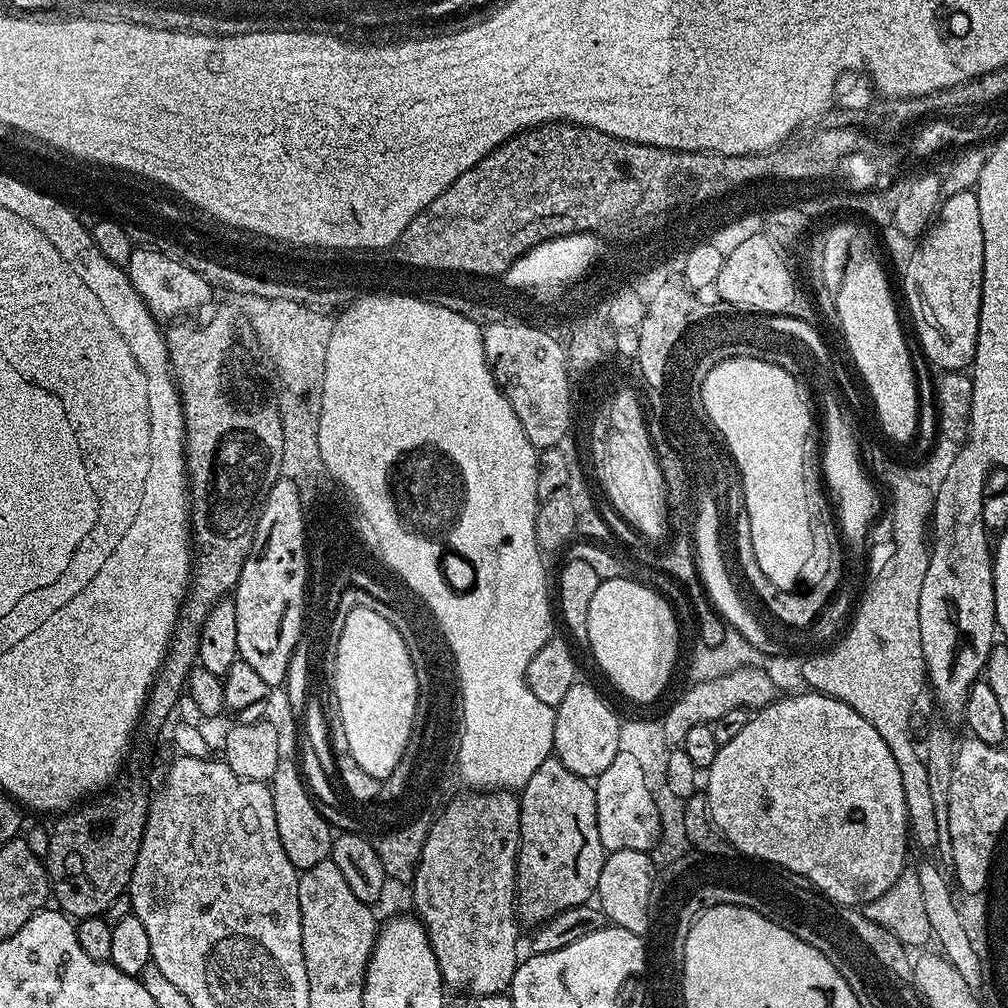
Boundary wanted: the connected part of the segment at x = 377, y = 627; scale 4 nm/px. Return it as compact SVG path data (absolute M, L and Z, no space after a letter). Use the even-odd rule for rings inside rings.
M358 608L344 612L342 617L345 625L336 648L334 707L340 711L354 762L366 774L384 782L394 774L407 743L414 737L412 727L419 698L415 668L406 642L387 615Z

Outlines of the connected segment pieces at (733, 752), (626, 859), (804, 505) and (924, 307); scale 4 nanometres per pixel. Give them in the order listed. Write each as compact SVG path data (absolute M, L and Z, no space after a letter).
M800 690L795 694L784 694L781 698L773 699L771 704L753 711L749 715L745 728L731 742L720 745L714 762L706 770L708 789L706 795L710 802L710 814L714 814L714 822L722 830L729 845L737 852L756 862L772 866L777 864L785 873L801 876L811 887L824 896L830 897L835 904L863 906L882 898L894 882L904 873L908 860L908 844L910 848L910 829L908 826L908 811L906 810L906 794L902 792L902 774L898 771L898 762L894 762L894 754L890 754L890 746L882 739L882 734L858 714L846 702L838 702L838 698L827 696L821 692Z
M618 850L607 853L602 866L602 874L598 874L595 894L605 921L622 930L630 930L630 934L635 936L647 937L653 922L652 887L656 884L656 878L658 882L658 868L649 853L638 850Z
M731 357L718 362L702 381L701 400L711 427L719 433L726 445L731 463L741 472L754 558L762 574L766 574L772 583L789 581L796 577L796 572L807 557L808 547L817 538L817 533L812 530L812 512L808 509L810 496L800 488L801 469L806 465L804 451L809 447L806 430L814 421L813 409L795 376L777 364L754 358Z
M967 189L945 197L936 219L915 245L912 260L905 263L905 272L902 273L906 301L914 314L916 336L922 342L929 363L939 371L963 371L972 363L977 346L984 264L985 242L975 191Z

